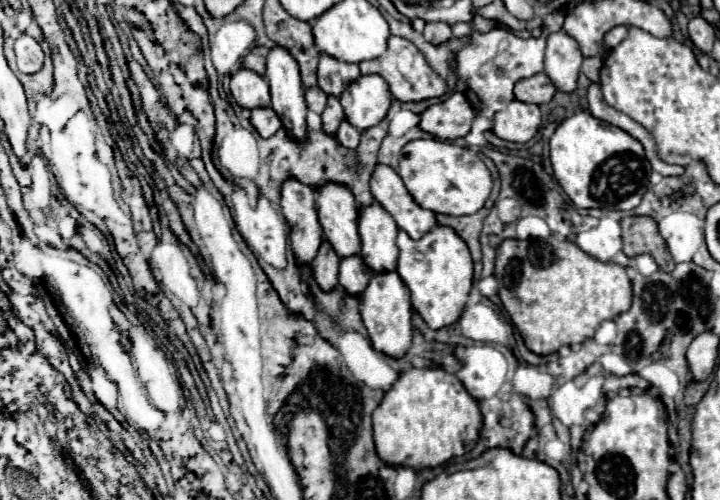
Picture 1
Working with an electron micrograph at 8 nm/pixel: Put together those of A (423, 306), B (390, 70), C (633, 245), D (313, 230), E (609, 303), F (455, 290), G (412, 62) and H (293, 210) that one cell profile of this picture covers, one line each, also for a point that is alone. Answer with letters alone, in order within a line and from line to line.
A F
B G
C
D H
E

